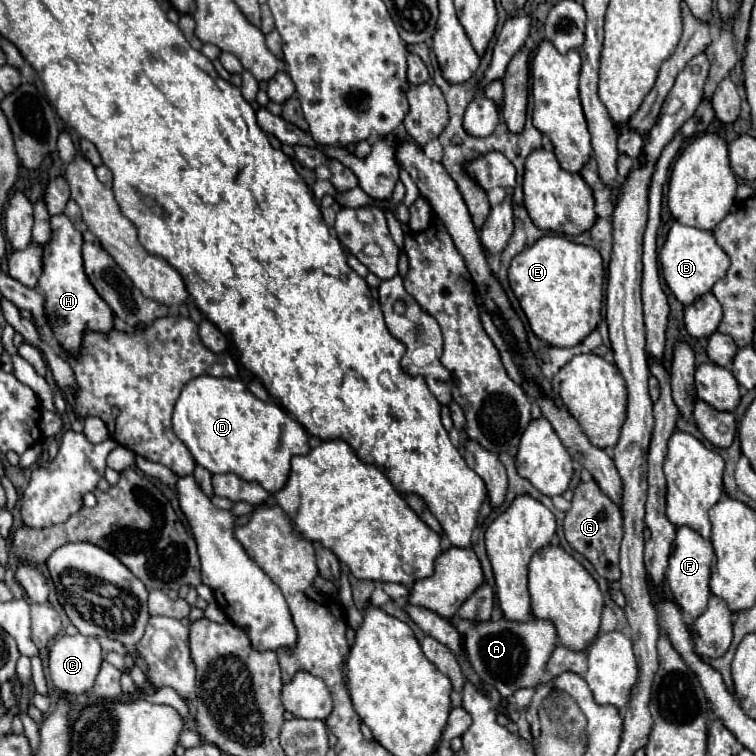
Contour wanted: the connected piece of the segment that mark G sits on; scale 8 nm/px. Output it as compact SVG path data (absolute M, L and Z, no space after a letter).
M593 479L581 481L575 487L571 509L565 513L563 531L565 531L565 539L569 541L569 545L577 553L587 557L603 579L611 583L617 583L621 579L621 571L619 571L619 543L623 537L621 507L609 497L605 497L605 493L601 493L601 489L597 487Z

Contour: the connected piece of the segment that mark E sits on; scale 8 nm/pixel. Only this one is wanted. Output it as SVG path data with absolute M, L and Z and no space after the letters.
M563 235L541 237L535 245L513 257L509 265L509 285L529 321L531 331L549 345L575 347L579 345L601 321L603 305L603 263L597 249L573 243Z

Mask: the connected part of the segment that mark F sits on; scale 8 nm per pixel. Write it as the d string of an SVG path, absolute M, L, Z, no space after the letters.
M679 527L677 537L673 543L673 551L669 555L669 569L666 572L666 580L669 589L673 593L673 601L679 605L679 609L693 619L697 619L701 613L705 613L709 603L709 577L711 577L711 565L715 554L709 541L705 541L697 531L689 527Z

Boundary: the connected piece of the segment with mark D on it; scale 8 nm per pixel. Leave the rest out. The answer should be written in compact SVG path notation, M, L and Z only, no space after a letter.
M201 375L191 379L177 399L173 411L173 431L187 445L193 459L211 473L235 473L245 481L257 481L269 493L279 491L289 477L289 461L295 455L309 453L307 431L283 407L257 399L239 379Z

